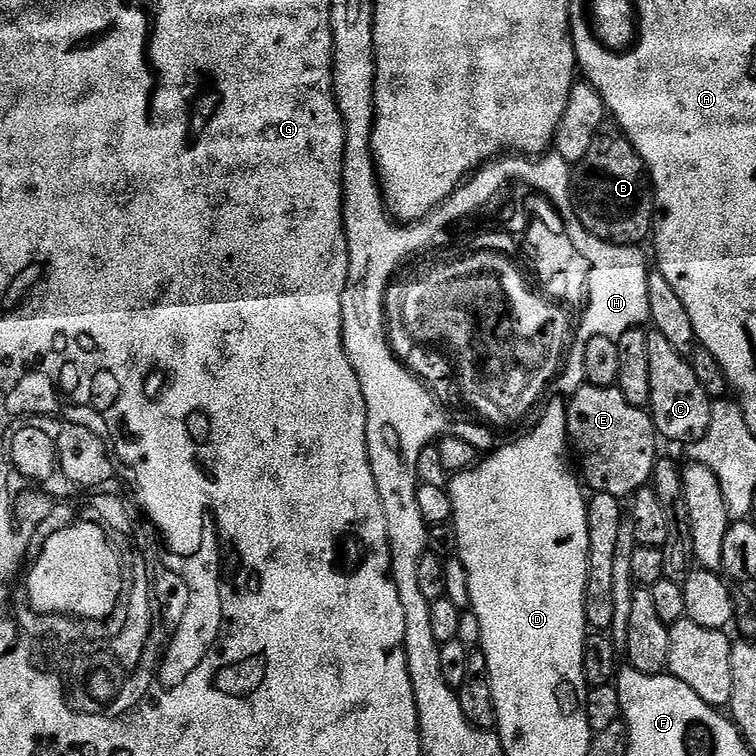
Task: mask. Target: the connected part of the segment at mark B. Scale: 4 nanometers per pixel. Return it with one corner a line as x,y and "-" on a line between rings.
619,130
608,131
601,131
596,137
594,146
590,146
586,158
582,158
582,162
575,165
570,199
581,222
588,225
590,234
611,244
640,246
643,245
643,240
647,236
649,239
654,232
654,217
657,211
652,181
648,175
648,168
644,165
644,159
637,154
624,133

